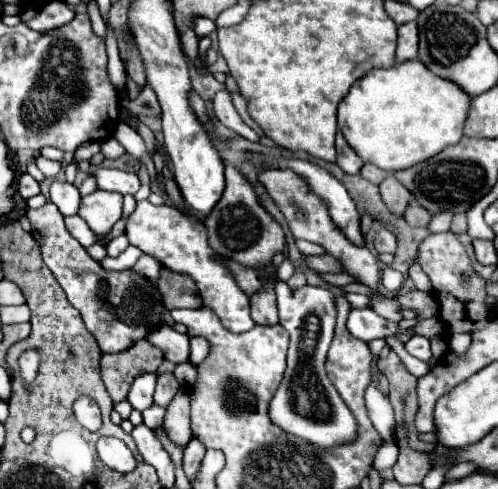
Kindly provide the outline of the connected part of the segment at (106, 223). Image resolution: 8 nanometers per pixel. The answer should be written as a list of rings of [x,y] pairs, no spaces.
[[[95,190],[93,194],[89,194],[81,200],[77,214],[87,222],[87,226],[97,236],[105,236],[111,232],[113,224],[121,218],[121,208],[123,208],[121,194]]]

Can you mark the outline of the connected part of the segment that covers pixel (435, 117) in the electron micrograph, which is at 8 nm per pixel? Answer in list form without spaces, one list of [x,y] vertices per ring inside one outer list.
[[[409,60],[391,68],[373,68],[363,78],[359,78],[353,84],[351,92],[339,104],[339,130],[365,162],[371,162],[387,172],[397,172],[429,160],[445,146],[457,144],[463,136],[463,124],[469,112],[469,104],[471,96],[455,82],[429,72],[419,60]]]

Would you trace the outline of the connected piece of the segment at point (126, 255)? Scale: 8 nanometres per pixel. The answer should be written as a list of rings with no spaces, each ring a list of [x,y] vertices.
[[[129,246],[121,256],[117,256],[117,258],[109,258],[109,256],[105,256],[103,260],[101,260],[101,266],[103,266],[103,270],[129,270],[135,262],[137,262],[137,258],[141,256],[141,250],[137,250],[135,246]]]

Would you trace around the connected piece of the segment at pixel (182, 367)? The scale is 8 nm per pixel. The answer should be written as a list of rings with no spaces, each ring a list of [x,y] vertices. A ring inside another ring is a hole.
[[[185,362],[185,364],[179,364],[179,366],[175,366],[175,378],[181,382],[181,384],[193,384],[193,378],[197,378],[197,370],[195,370],[195,366],[191,366],[189,362]]]

